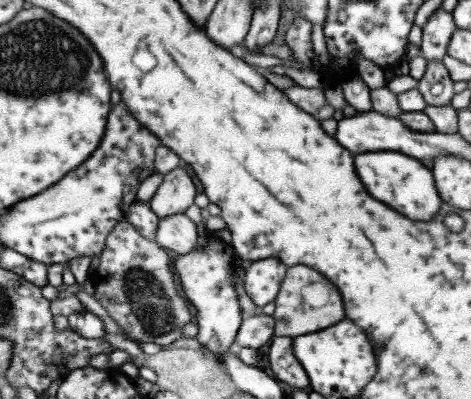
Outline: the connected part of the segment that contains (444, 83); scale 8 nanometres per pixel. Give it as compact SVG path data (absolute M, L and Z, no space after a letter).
M431 61L425 67L425 75L417 83L417 91L427 105L447 107L447 103L451 103L451 97L453 97L453 83L445 67L437 61Z

